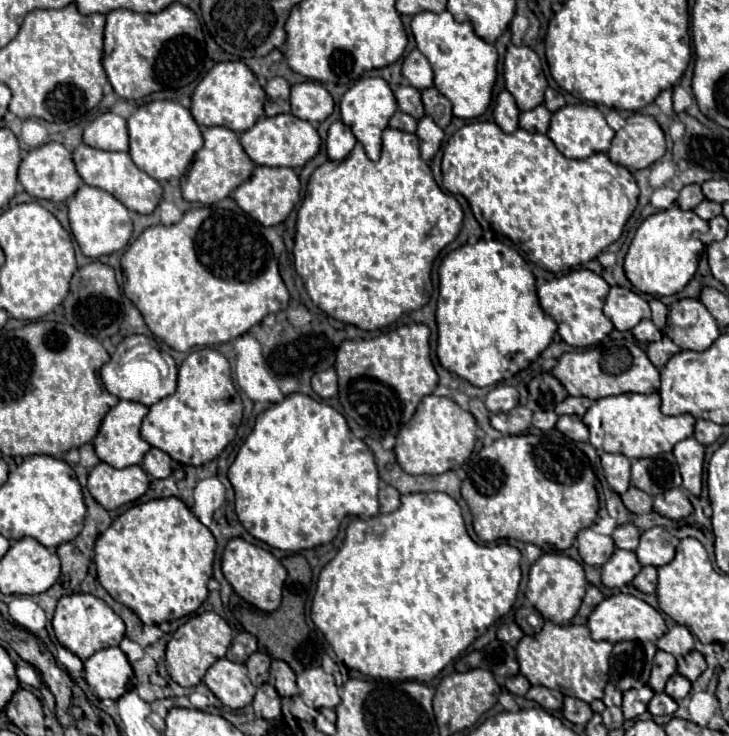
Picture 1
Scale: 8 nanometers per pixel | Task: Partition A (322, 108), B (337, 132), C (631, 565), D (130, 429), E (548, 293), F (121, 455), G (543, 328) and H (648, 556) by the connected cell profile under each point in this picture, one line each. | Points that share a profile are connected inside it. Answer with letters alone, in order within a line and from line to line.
A
B
C
D F
E
G
H

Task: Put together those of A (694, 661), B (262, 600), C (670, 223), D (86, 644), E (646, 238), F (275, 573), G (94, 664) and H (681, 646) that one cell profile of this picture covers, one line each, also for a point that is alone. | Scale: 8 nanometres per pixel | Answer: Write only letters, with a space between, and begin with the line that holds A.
A
B F
C E
D
G
H

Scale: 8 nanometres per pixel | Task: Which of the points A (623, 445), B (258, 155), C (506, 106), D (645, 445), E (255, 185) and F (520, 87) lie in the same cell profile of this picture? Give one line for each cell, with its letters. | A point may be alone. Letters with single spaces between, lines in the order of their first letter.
A D
B
C
E
F

